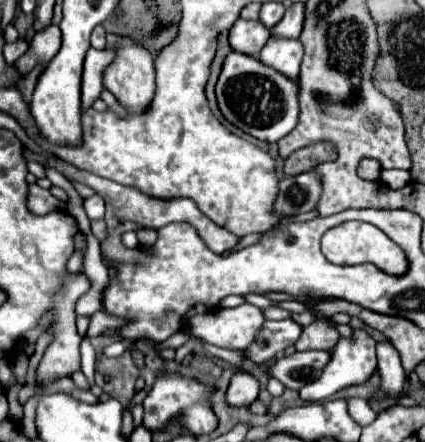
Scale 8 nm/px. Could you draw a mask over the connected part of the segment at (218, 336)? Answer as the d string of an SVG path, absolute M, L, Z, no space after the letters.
M244 303L234 309L216 309L196 315L182 331L216 347L246 349L264 321L266 319L258 307Z

